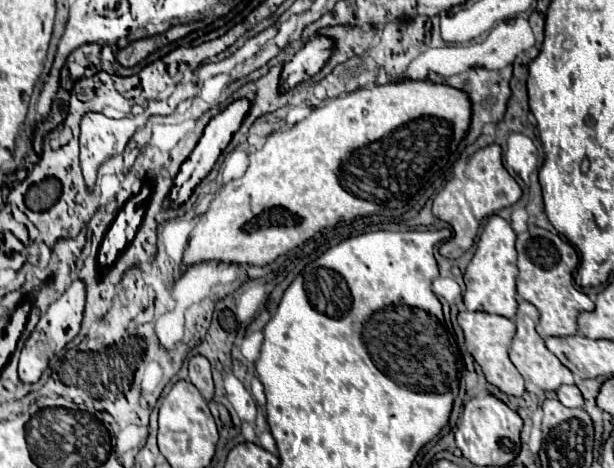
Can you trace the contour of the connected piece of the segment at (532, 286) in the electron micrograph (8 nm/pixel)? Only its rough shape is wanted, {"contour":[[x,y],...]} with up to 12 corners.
{"contour":[[536,226],[518,236],[518,294],[542,338],[576,334],[594,302],[576,250]]}

